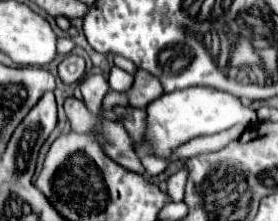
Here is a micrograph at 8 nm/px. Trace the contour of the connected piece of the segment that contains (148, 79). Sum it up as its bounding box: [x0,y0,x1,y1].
[103,69,163,109]

